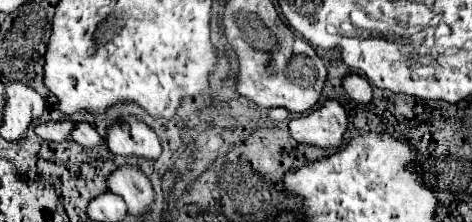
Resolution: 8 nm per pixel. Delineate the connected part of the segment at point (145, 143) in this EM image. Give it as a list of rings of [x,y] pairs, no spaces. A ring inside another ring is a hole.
[[[134,117],[122,119],[108,129],[108,149],[114,155],[132,155],[148,161],[156,161],[162,153],[158,135],[142,121]]]

